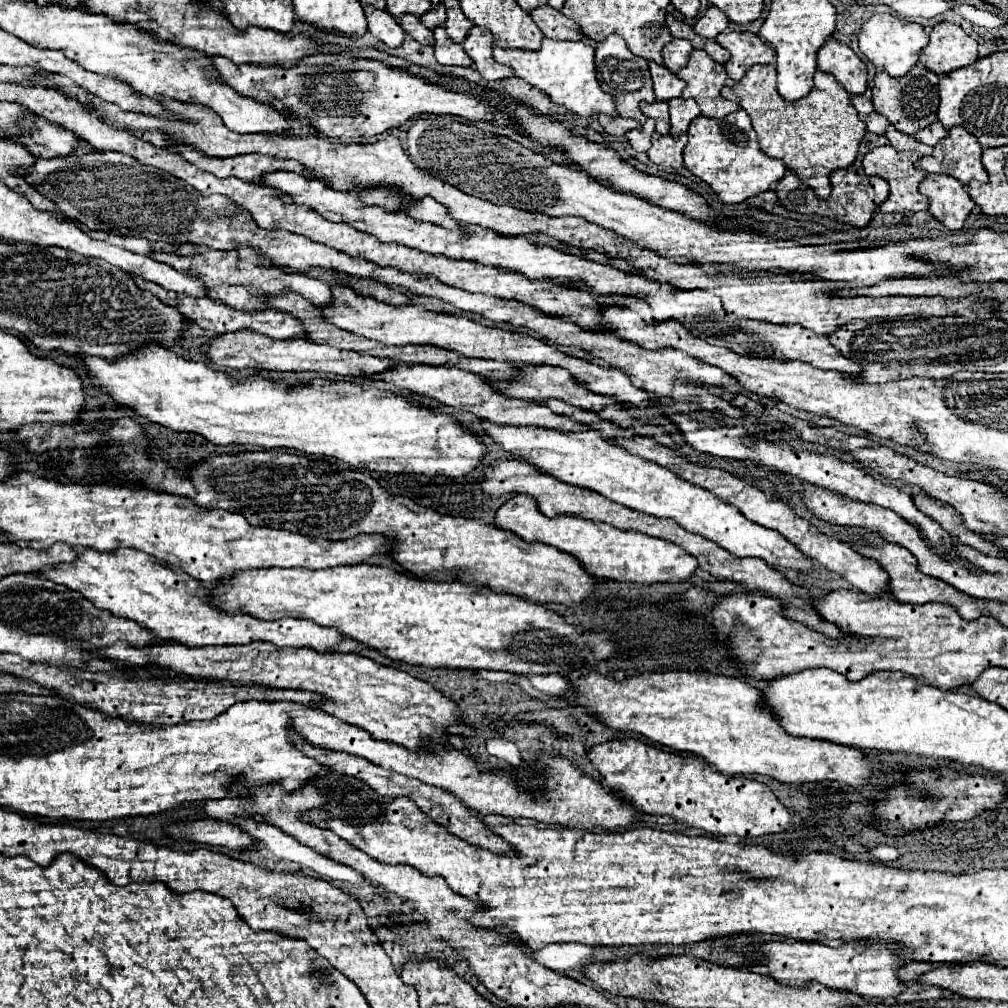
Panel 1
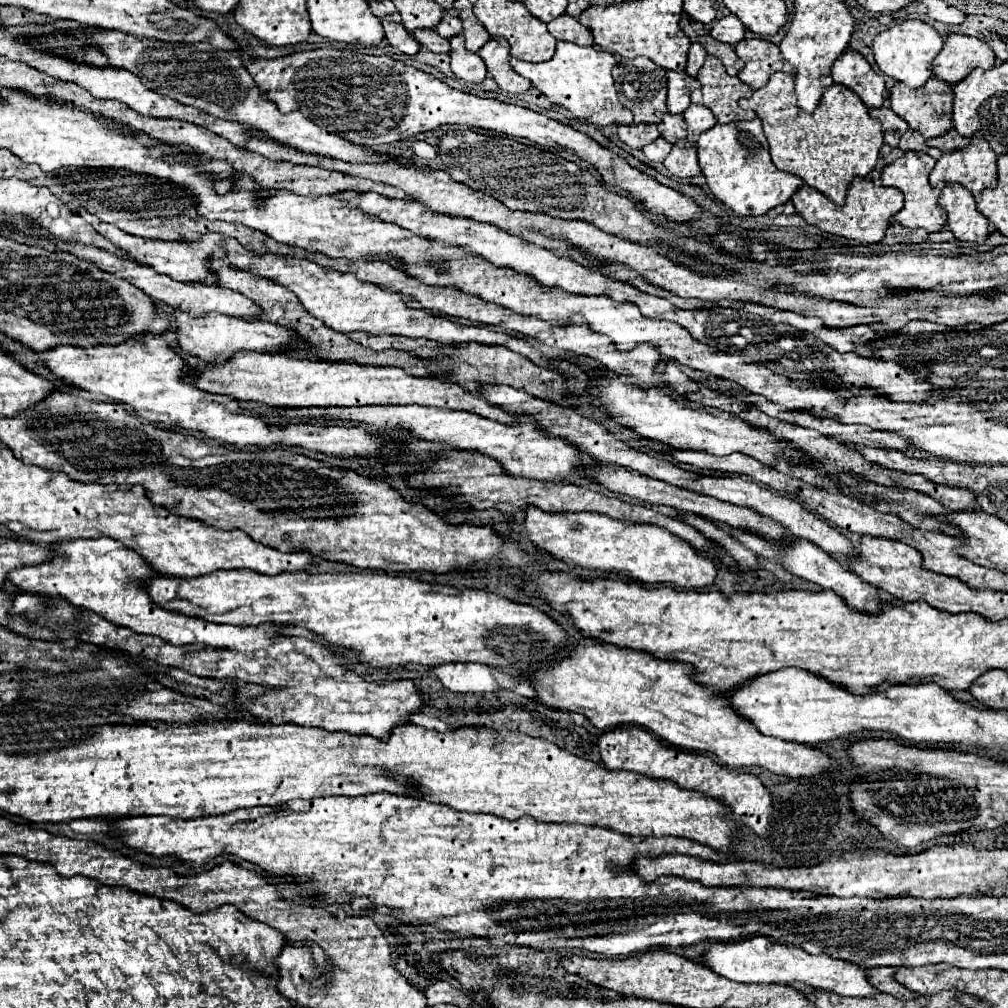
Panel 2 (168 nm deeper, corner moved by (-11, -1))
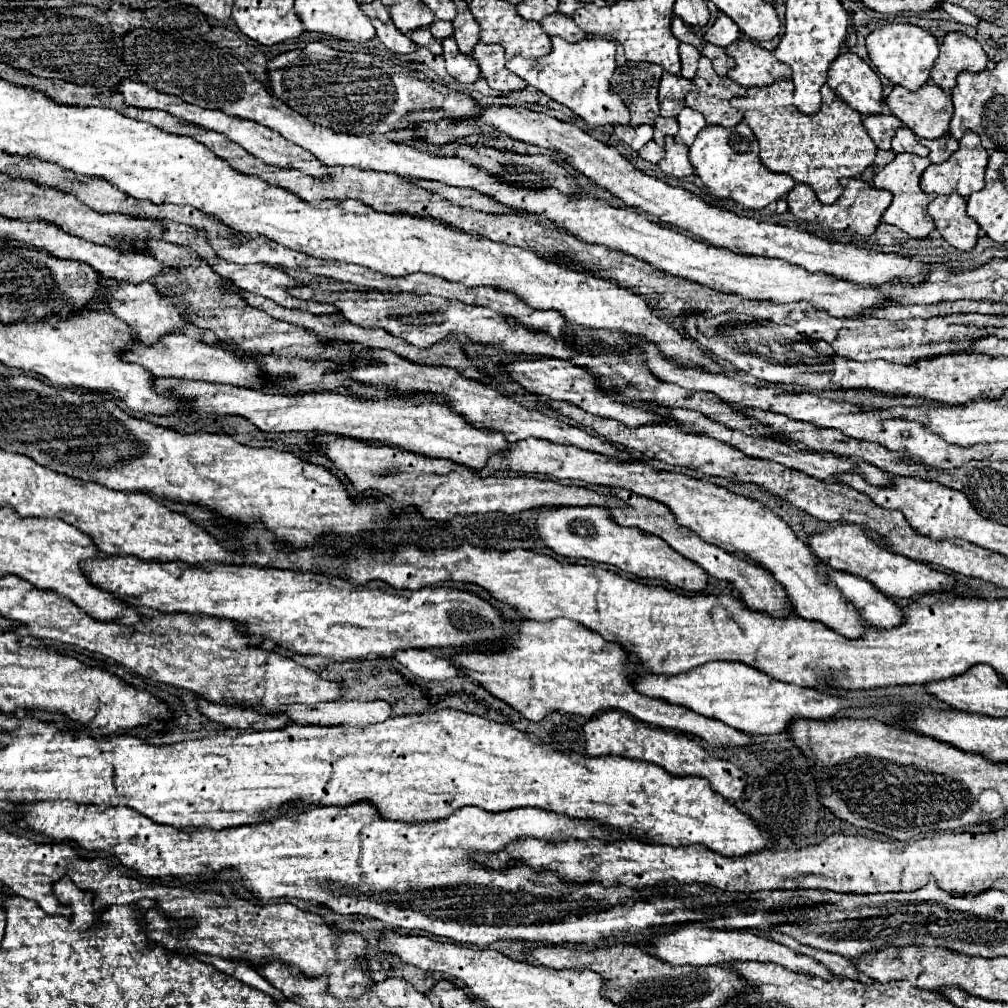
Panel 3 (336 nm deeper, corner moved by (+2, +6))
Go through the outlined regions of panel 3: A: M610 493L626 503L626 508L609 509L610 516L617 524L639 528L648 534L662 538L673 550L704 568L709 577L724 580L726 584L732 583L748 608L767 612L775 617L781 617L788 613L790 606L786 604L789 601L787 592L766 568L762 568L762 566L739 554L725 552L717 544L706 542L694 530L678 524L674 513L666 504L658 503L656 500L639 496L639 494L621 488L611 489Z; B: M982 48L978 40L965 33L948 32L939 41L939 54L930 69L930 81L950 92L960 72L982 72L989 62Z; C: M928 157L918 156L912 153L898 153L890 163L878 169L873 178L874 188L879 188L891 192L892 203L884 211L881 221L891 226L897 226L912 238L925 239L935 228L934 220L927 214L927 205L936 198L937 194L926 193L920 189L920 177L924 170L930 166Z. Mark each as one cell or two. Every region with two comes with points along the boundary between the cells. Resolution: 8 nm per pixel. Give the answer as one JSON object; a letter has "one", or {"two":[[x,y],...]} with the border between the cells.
{"A":"one","B":"one","C":"one"}

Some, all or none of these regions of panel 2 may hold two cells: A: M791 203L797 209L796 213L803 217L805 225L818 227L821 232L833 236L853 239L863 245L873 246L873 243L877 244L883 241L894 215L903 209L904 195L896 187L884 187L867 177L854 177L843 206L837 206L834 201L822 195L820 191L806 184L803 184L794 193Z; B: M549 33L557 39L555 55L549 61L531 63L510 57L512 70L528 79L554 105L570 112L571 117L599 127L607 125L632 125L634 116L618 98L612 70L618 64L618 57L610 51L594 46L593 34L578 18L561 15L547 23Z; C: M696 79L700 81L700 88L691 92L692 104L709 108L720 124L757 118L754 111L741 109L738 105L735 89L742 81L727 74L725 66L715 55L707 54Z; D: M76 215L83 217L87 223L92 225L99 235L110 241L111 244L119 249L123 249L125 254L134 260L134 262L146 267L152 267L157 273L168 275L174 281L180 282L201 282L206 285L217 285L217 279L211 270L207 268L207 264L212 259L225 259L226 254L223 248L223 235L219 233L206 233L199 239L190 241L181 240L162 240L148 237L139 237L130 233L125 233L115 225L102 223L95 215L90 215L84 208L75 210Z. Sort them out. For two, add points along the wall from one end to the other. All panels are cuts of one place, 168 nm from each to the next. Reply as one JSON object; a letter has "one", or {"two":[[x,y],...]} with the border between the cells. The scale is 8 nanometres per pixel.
{"A":"one","B":{"two":[[558,41],[565,40],[581,46],[593,46]]},"C":"one","D":"one"}

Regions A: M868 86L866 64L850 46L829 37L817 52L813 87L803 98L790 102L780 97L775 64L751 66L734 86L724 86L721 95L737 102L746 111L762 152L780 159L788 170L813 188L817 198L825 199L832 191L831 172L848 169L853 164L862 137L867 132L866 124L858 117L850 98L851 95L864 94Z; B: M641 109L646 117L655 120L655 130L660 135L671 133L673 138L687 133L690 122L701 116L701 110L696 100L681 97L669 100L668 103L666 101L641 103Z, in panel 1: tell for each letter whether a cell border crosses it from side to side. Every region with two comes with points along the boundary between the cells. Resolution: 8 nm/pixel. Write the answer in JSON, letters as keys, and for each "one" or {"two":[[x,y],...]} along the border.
{"A":{"two":[[817,69],[829,72],[851,94]]},"B":{"two":[[668,103],[668,118],[671,132]]}}

